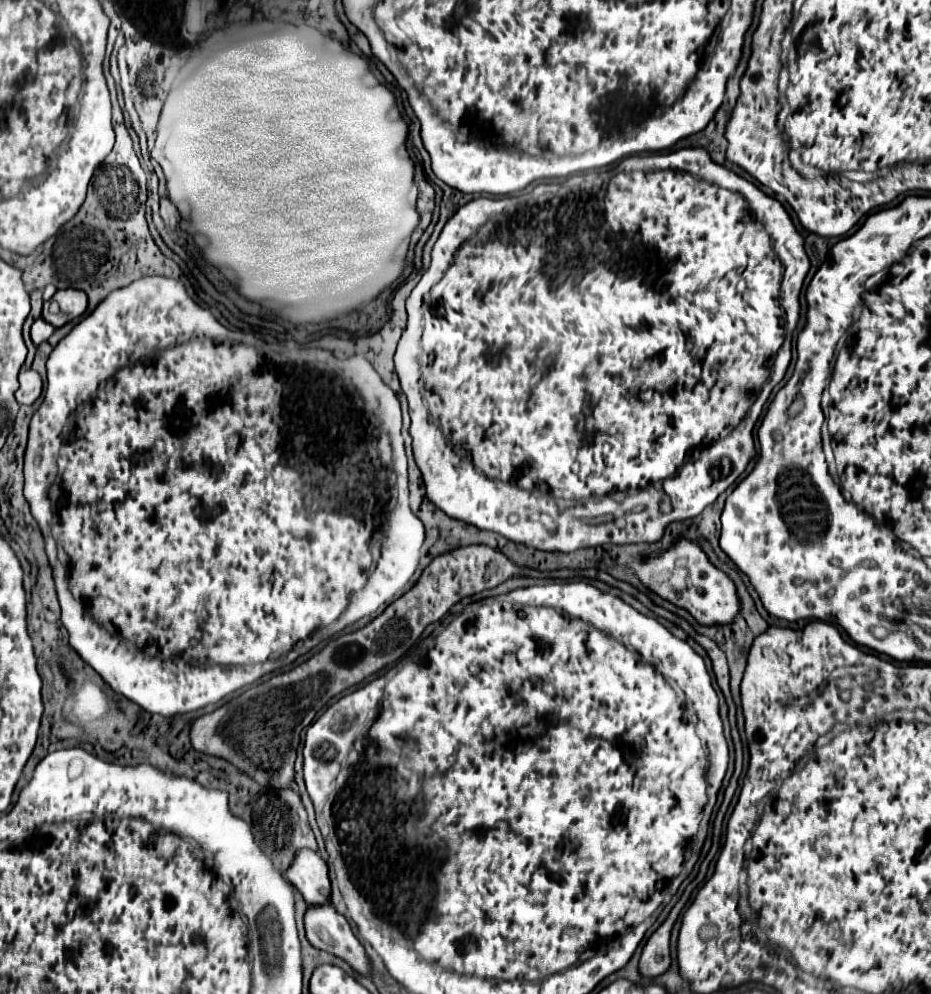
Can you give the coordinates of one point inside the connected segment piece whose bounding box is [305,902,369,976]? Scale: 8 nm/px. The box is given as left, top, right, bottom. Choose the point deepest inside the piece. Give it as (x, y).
(328, 930)

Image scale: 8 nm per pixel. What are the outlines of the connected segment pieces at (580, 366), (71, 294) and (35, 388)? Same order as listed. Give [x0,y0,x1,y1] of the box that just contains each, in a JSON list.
[[395,148,811,552],[43,288,87,328],[15,370,41,404]]

